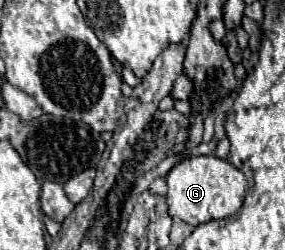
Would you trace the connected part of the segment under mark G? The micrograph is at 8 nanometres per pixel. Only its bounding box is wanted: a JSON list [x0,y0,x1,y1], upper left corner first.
[167,156,247,226]

